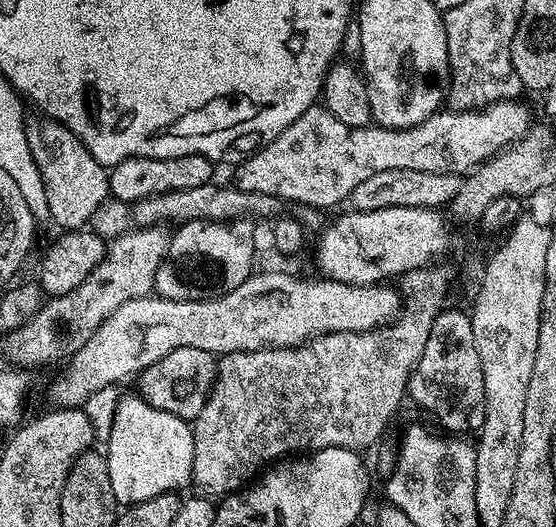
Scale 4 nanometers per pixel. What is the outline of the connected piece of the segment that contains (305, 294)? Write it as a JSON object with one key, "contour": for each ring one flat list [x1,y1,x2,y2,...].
{"contour":[[264,270,254,272,245,282,238,284,238,288,234,288,229,294,224,294,220,298,211,298,210,300,166,300,159,296,149,296,139,298,138,300,128,300,126,304,122,304,122,308,118,308,107,318,101,326,96,329,94,336,90,336,90,340,86,340,86,344,82,344,82,348,78,348,78,352,74,352,72,357,67,359,64,375,56,378,52,382,52,398,57,407,83,407,88,397,93,396,94,392,104,389,107,386,116,386,120,384,123,378,139,375,141,370,146,369,150,364,154,364,158,360,162,360,162,356,166,356,170,352,174,352,176,348,202,348,202,352,210,352,213,356,223,356,233,354,234,352,246,352,247,350,262,350,273,346,302,346,305,342,312,338,317,338,319,334,333,334,334,332,366,332,367,330,376,330,379,326,386,326,390,322,395,322,402,313,402,299,400,291,392,284,377,284,374,286,351,286,345,282,333,282,331,280,319,280,314,282,308,278,295,278,292,274,283,274,280,270]]}

